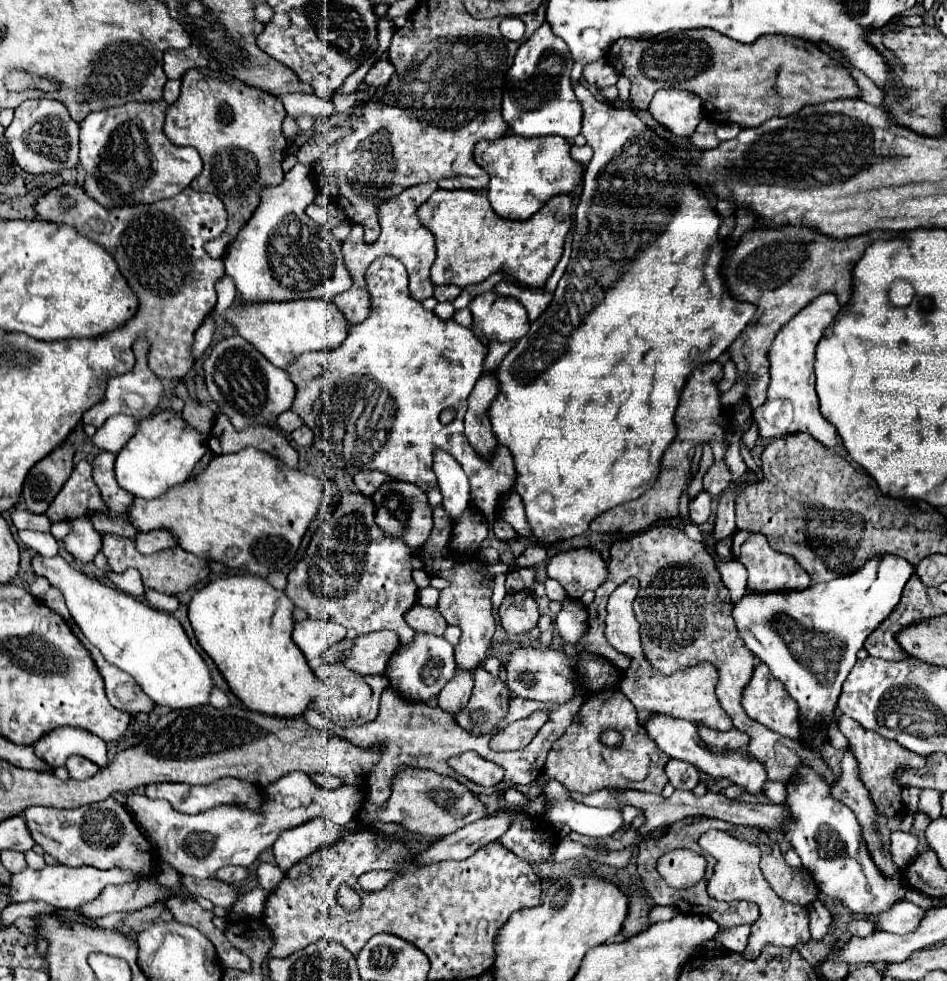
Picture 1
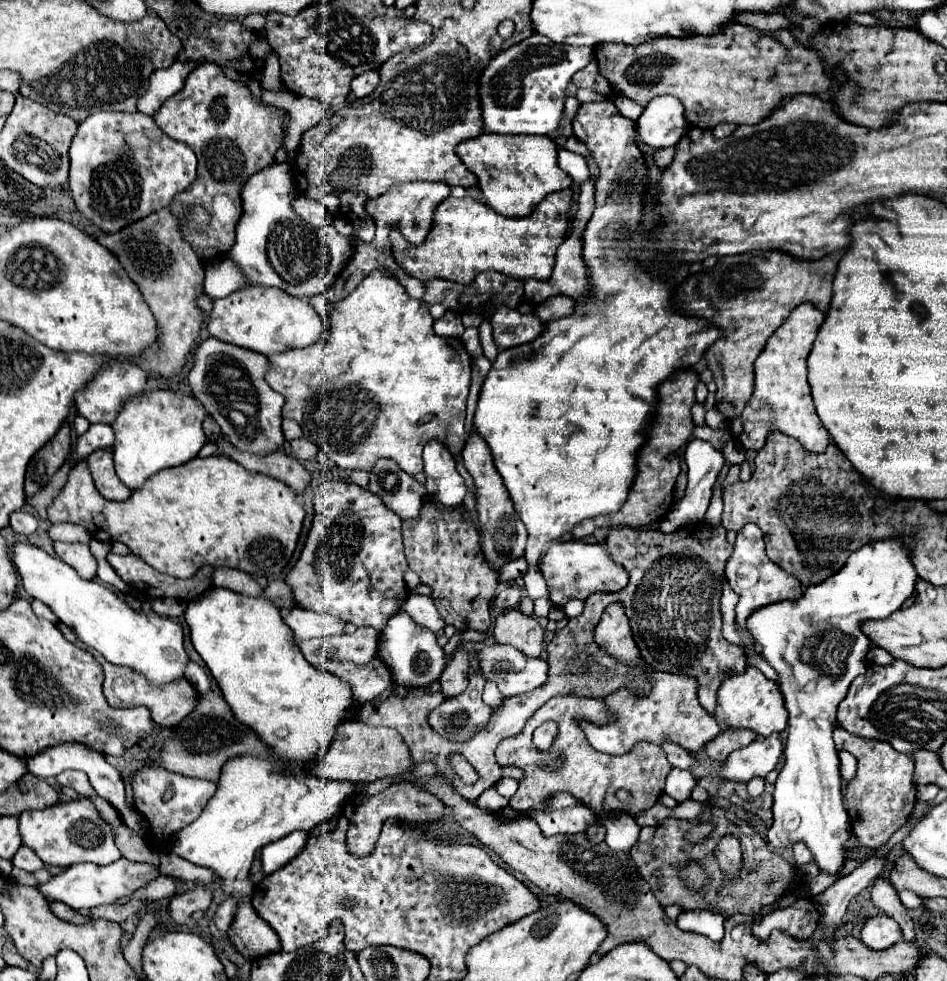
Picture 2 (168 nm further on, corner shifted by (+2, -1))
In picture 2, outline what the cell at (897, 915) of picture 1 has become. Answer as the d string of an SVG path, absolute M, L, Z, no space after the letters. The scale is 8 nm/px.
M875 915L861 927L861 941L873 951L883 951L901 941L901 929L891 917Z

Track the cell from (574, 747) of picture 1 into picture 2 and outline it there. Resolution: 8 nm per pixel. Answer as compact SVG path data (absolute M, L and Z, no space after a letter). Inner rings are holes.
M557 695L549 699L539 711L529 719L525 725L525 731L513 739L505 739L499 743L495 756L500 765L518 767L523 771L523 779L519 779L519 789L511 797L509 805L513 809L541 809L545 811L547 799L559 791L571 793L579 803L585 803L593 813L603 813L603 811L615 811L615 813L639 813L657 803L657 799L663 793L665 787L665 777L671 771L671 765L665 757L665 751L659 747L653 747L651 743L639 743L633 747L633 751L613 757L595 751L589 741L585 739L583 731L577 727L575 717L585 717L593 723L607 723L609 711L603 703L603 699L589 699L589 697L577 697L577 695ZM545 721L555 721L557 727L557 737L553 745L547 751L539 751L533 744L533 732ZM565 755L565 765L559 771L545 771L543 765L553 761L555 757ZM615 791L627 791L631 793L629 803L621 803L615 797Z

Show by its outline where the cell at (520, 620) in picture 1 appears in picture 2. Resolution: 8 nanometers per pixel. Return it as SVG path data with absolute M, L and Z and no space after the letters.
M507 609L497 617L493 637L497 643L517 647L527 657L539 657L543 651L541 625L517 609Z

